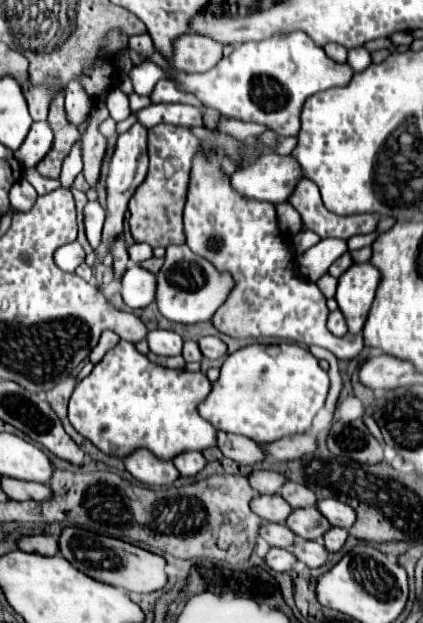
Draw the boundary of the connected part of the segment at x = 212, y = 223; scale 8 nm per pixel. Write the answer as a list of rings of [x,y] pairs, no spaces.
[[[199,144],[189,174],[183,218],[187,246],[195,254],[211,260],[219,270],[231,272],[237,282],[227,302],[211,318],[213,326],[239,340],[265,336],[285,338],[305,346],[323,346],[339,360],[357,358],[365,348],[363,334],[345,334],[337,338],[327,330],[325,322],[329,310],[325,306],[325,296],[317,284],[297,278],[293,252],[277,226],[275,206],[235,194],[231,178],[221,170],[221,160],[221,152],[207,154],[205,146]]]

